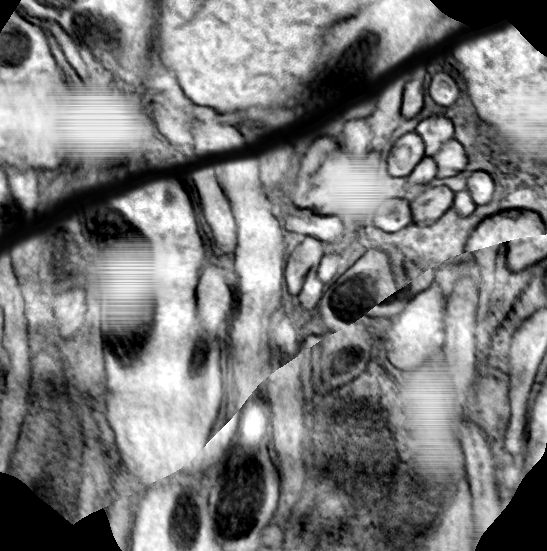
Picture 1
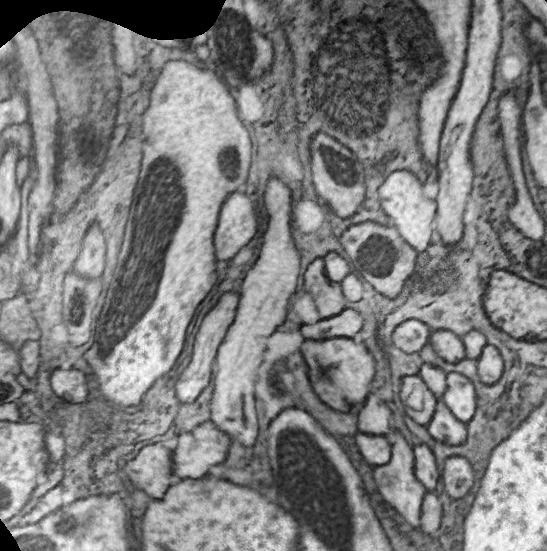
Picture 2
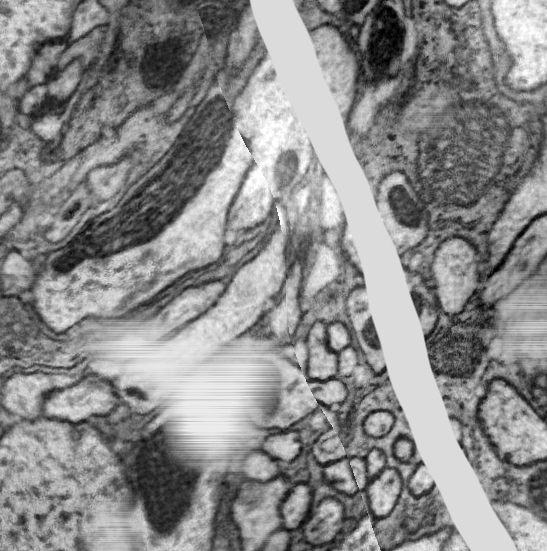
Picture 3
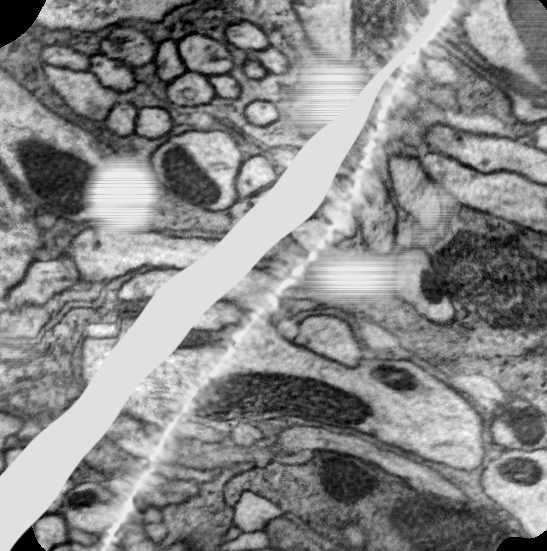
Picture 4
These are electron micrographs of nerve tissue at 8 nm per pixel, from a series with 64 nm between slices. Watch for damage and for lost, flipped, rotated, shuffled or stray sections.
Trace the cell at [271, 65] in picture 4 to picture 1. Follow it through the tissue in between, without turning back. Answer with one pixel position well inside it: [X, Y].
[464, 204]

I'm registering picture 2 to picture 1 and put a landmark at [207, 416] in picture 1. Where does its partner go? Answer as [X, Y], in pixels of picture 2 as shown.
[239, 133]

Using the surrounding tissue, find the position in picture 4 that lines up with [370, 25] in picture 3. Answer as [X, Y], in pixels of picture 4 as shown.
[510, 436]

